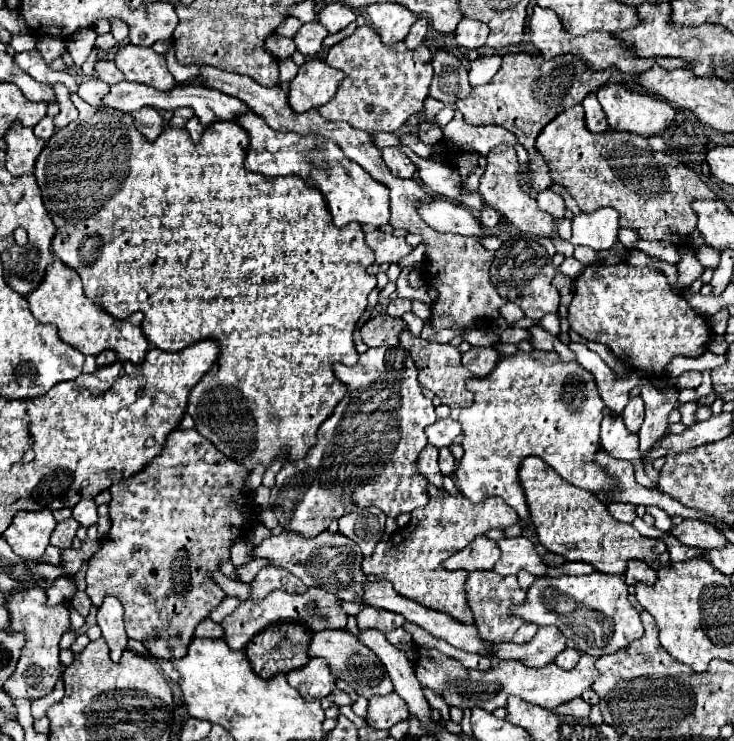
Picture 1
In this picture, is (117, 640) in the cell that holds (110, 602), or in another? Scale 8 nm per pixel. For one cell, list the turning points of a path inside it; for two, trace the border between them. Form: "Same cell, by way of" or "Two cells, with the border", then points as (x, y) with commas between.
Same cell, by way of (110, 621)

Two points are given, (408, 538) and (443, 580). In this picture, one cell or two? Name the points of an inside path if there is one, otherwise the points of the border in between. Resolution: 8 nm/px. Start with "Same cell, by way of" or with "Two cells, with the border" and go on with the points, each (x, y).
Same cell, by way of (416, 574)

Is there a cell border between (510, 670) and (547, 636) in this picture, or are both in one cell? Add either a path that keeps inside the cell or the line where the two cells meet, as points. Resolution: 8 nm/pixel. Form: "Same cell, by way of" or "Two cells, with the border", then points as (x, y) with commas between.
Two cells, with the border (493, 659), (522, 661), (523, 665), (535, 669), (542, 669), (543, 667), (546, 667), (547, 665), (550, 665), (551, 663), (555, 662)

